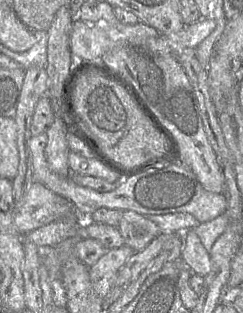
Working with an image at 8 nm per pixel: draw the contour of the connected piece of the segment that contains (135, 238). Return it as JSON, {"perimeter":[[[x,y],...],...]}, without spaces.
{"perimeter":[[[125,210],[118,225],[125,245],[140,251],[160,235],[160,228],[145,215],[133,210]]]}

